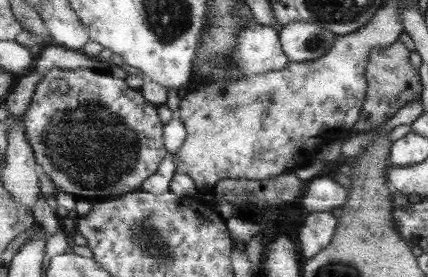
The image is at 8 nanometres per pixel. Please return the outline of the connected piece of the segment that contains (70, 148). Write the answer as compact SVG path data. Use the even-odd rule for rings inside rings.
M52 68L50 72L43 76L39 83L35 86L33 97L31 98L29 107L25 110L26 116L26 137L30 139L30 145L34 148L34 154L37 155L39 166L43 172L49 176L57 189L73 195L75 198L82 198L90 201L107 201L108 199L117 199L123 194L142 191L142 184L152 174L158 172L161 162L169 153L164 144L164 126L158 116L158 106L150 104L140 89L130 88L126 84L126 80L116 78L107 73L101 73L96 69L79 69L79 70L60 70L60 68ZM67 86L67 92L60 92L60 88Z

